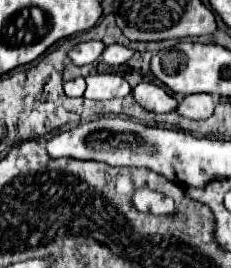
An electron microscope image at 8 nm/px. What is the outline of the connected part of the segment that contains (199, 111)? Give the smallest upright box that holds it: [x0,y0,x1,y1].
[176,94,214,120]

